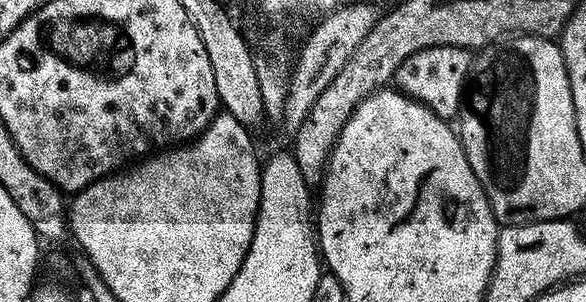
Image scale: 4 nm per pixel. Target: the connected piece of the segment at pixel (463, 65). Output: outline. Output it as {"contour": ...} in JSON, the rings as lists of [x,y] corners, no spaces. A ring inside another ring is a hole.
{"contour":[[[433,44],[411,54],[397,67],[395,84],[410,100],[418,100],[419,103],[427,105],[436,116],[450,118],[449,116],[455,115],[461,108],[461,95],[465,92],[465,80],[467,84],[470,79],[473,62],[470,49],[458,48],[456,44]]]}

